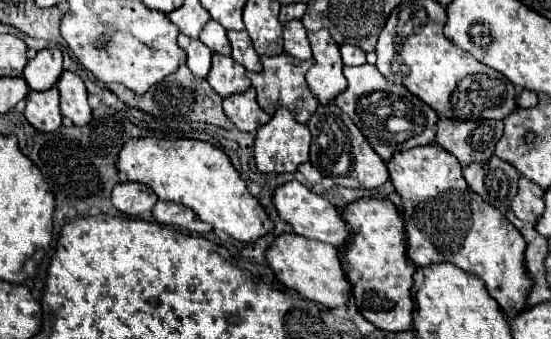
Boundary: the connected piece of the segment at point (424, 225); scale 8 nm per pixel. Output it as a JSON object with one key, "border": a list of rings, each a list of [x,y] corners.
{"border":[[[439,144],[399,152],[387,164],[391,182],[401,194],[407,226],[407,254],[417,266],[451,262],[479,276],[505,314],[517,316],[527,306],[533,280],[525,266],[527,242],[497,208],[479,198],[463,180],[461,164]]]}

